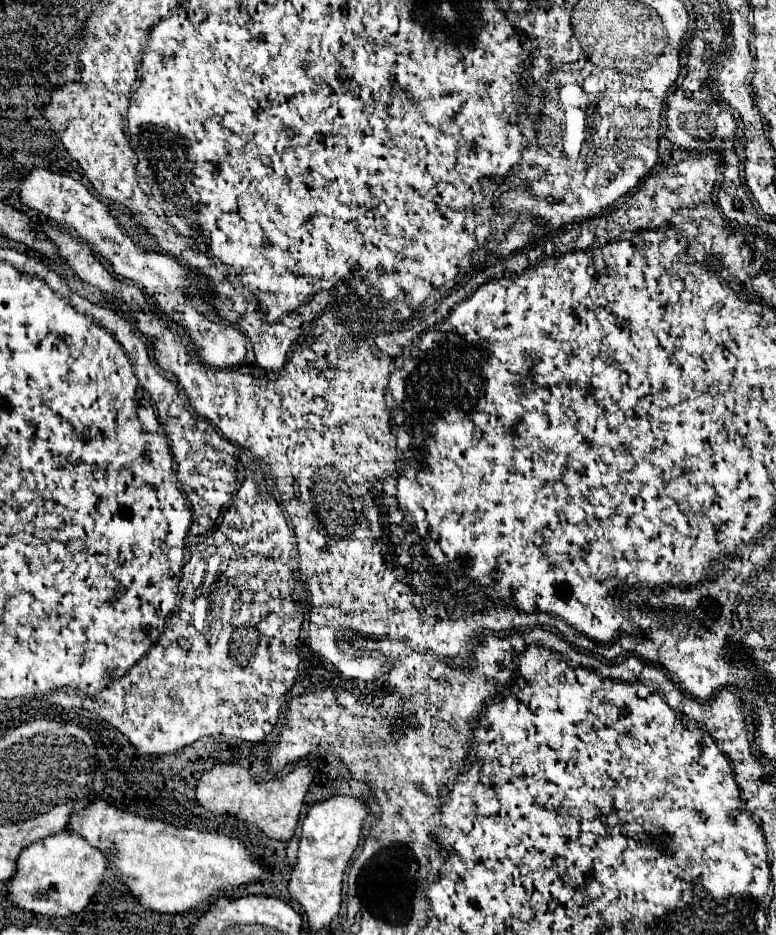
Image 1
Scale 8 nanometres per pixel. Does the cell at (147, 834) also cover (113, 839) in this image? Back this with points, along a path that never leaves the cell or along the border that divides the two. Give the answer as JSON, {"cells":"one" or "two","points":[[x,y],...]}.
{"cells":"one","points":[[128,838]]}

